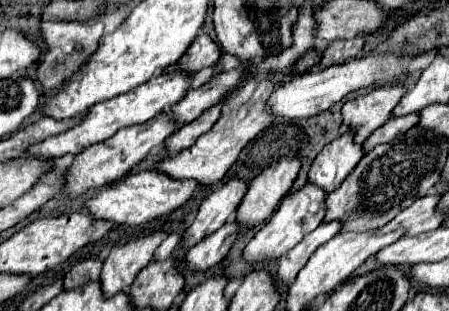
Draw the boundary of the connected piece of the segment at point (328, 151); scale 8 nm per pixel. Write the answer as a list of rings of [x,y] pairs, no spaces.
[[[345,133],[335,141],[331,141],[315,157],[315,163],[309,169],[307,183],[321,187],[325,193],[331,193],[355,169],[361,157],[363,157],[361,145],[355,145],[353,135]]]

